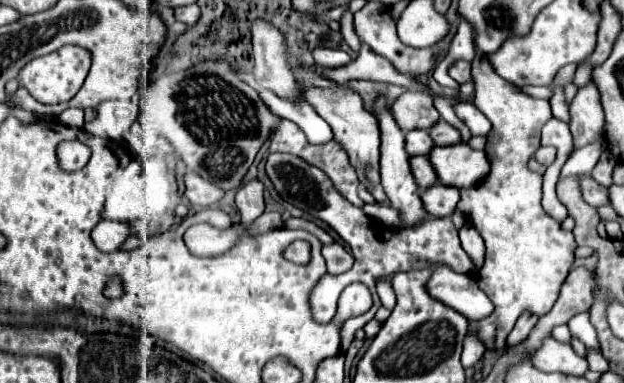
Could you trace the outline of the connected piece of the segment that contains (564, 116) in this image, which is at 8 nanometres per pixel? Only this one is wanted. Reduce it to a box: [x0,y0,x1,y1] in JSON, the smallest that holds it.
[550,87,570,123]

